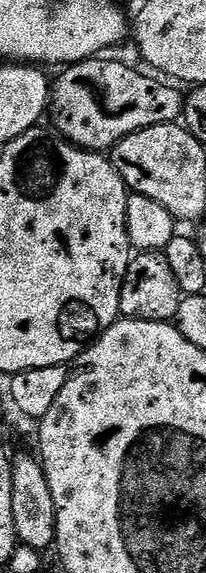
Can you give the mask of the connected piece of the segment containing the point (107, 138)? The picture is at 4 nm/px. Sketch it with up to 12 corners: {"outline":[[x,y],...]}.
{"outline":[[124,61],[69,65],[50,125],[79,149],[183,118],[175,84]]}

